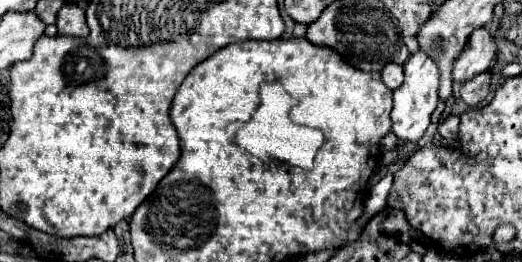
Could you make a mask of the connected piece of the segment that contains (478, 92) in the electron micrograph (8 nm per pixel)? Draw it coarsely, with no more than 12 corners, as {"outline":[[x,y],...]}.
{"outline":[[490,72],[474,76],[460,88],[468,106],[480,104],[490,92]]}

